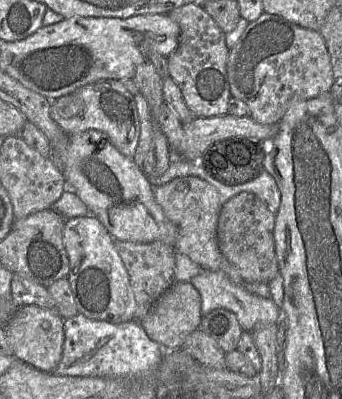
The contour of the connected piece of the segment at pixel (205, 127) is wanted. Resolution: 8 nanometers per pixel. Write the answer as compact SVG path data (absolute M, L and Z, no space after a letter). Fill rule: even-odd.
M226 114L208 118L195 117L183 123L183 132L178 150L172 153L173 158L198 162L204 151L220 140L233 137L245 137L260 142L272 140L277 132L277 125L263 125L251 117Z

